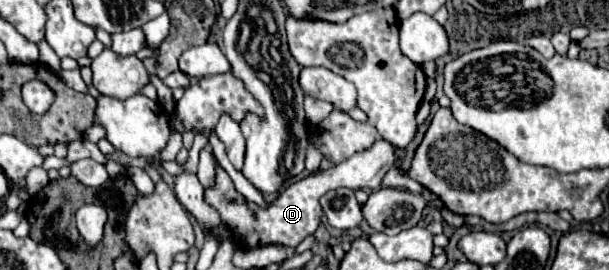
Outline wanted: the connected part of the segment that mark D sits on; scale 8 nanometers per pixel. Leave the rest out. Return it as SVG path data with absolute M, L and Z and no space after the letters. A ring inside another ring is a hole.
M378 139L370 149L354 153L350 159L330 167L330 169L318 169L316 173L310 173L292 185L288 185L274 201L268 203L268 207L260 207L248 199L244 199L230 175L220 167L218 161L214 161L216 167L216 181L212 187L206 187L206 203L214 207L222 219L222 225L226 225L232 233L232 239L238 243L240 249L256 249L256 247L266 247L266 245L282 245L282 247L296 247L306 235L314 233L322 221L322 207L318 199L338 187L348 187L348 189L376 189L382 183L382 177L386 171L394 165L394 149L388 141Z

